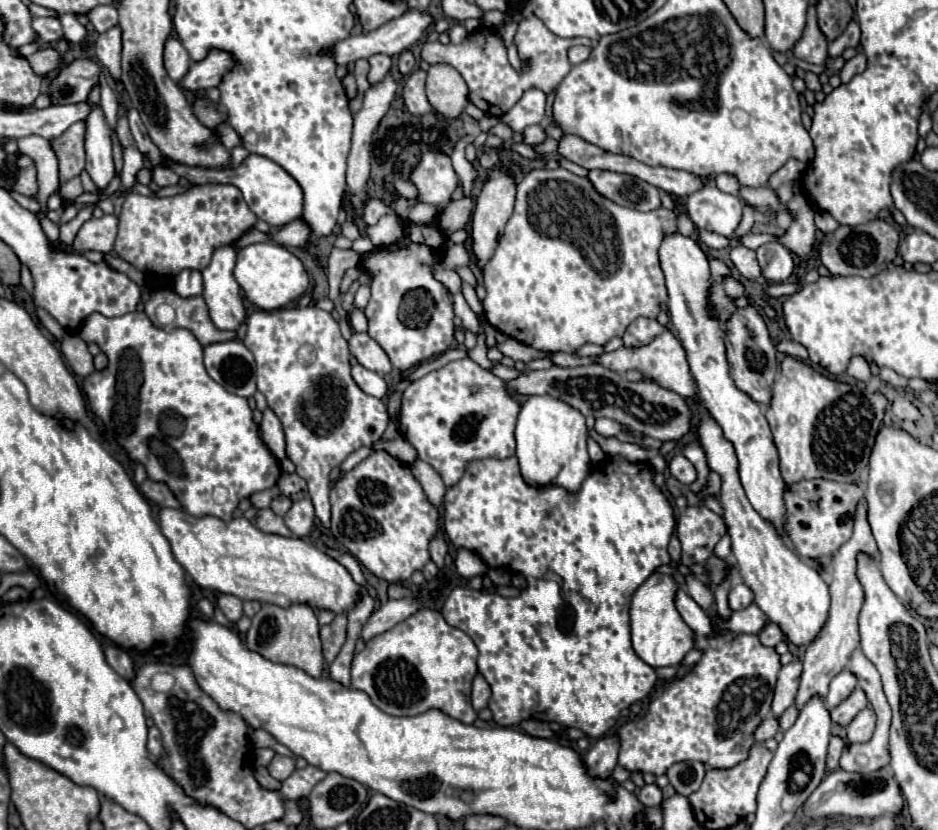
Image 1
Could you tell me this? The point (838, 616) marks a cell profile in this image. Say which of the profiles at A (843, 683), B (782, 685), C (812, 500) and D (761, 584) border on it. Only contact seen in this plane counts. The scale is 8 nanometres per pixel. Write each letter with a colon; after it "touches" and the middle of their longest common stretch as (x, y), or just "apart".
A: touches (832, 679)
B: touches (798, 683)
C: touches (852, 529)
D: touches (827, 616)

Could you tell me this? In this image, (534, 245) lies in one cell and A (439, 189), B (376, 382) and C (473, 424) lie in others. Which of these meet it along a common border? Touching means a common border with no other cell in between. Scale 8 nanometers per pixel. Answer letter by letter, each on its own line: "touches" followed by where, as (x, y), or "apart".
A: apart
B: apart
C: apart

